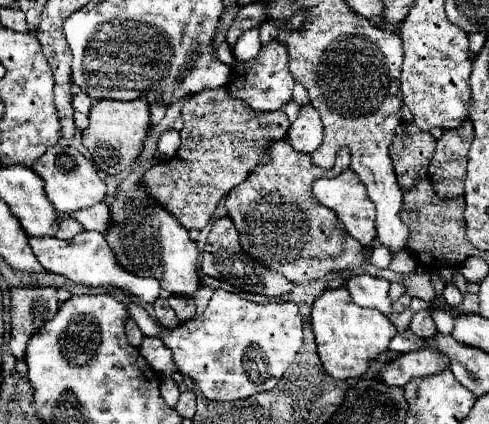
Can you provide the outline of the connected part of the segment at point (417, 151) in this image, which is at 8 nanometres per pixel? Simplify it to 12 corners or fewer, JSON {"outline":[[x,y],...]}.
{"outline":[[397,126],[389,154],[403,192],[427,176],[435,138]]}

